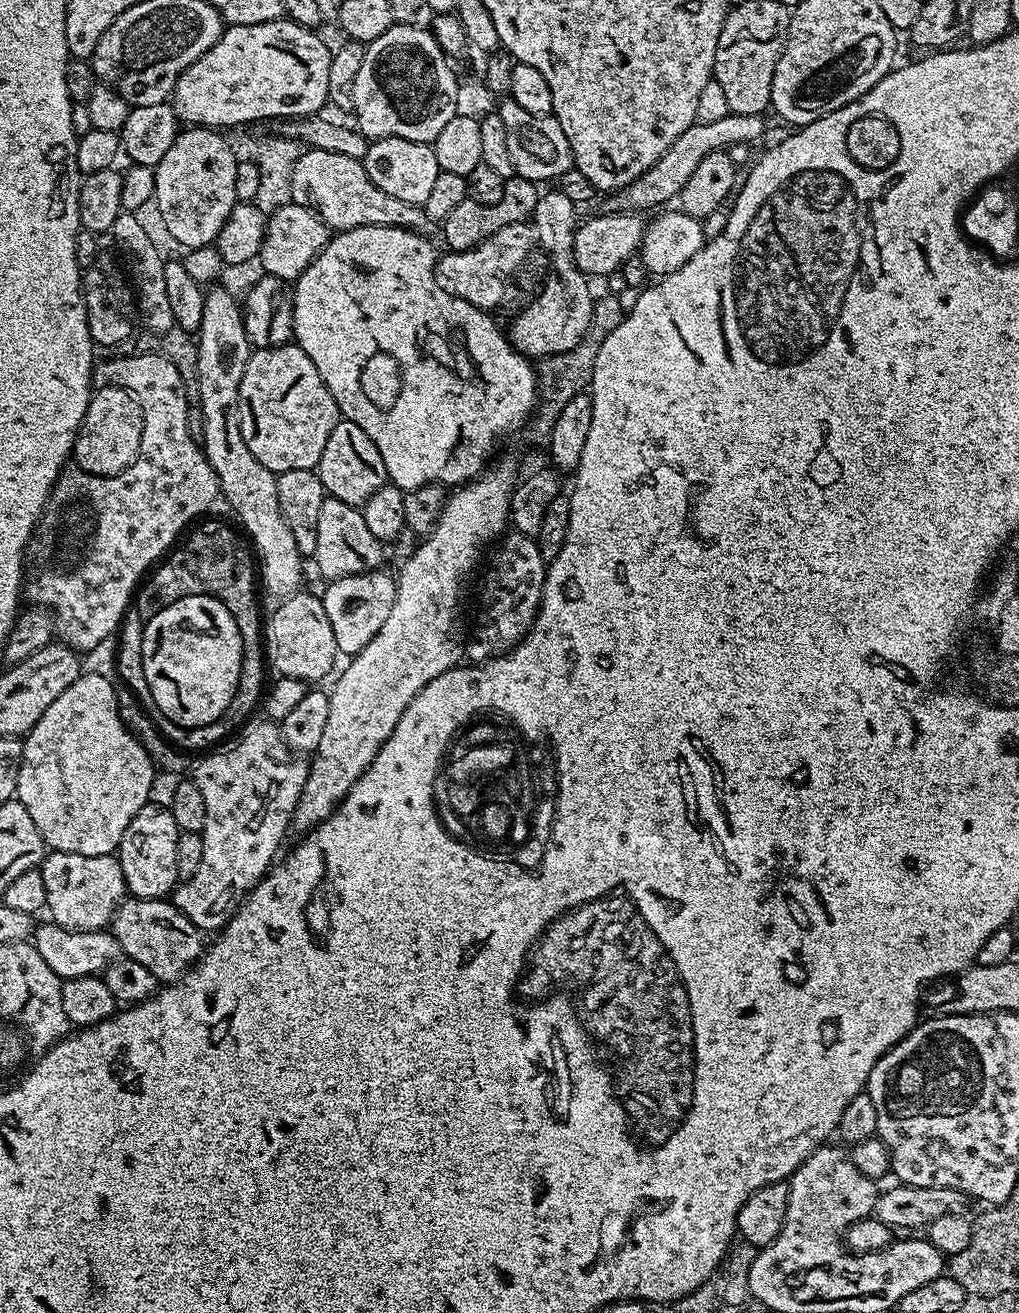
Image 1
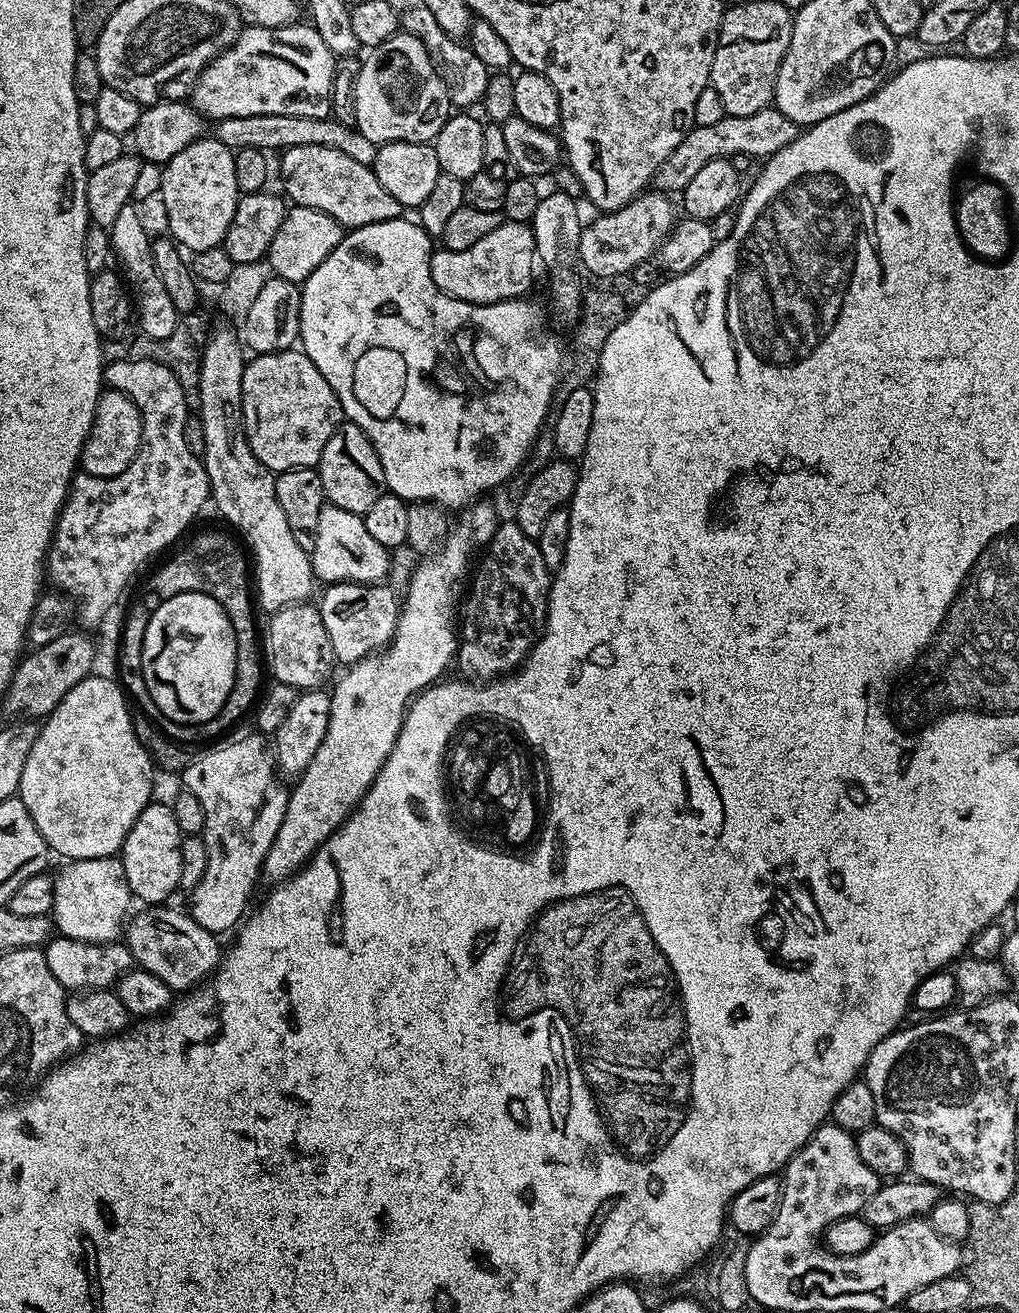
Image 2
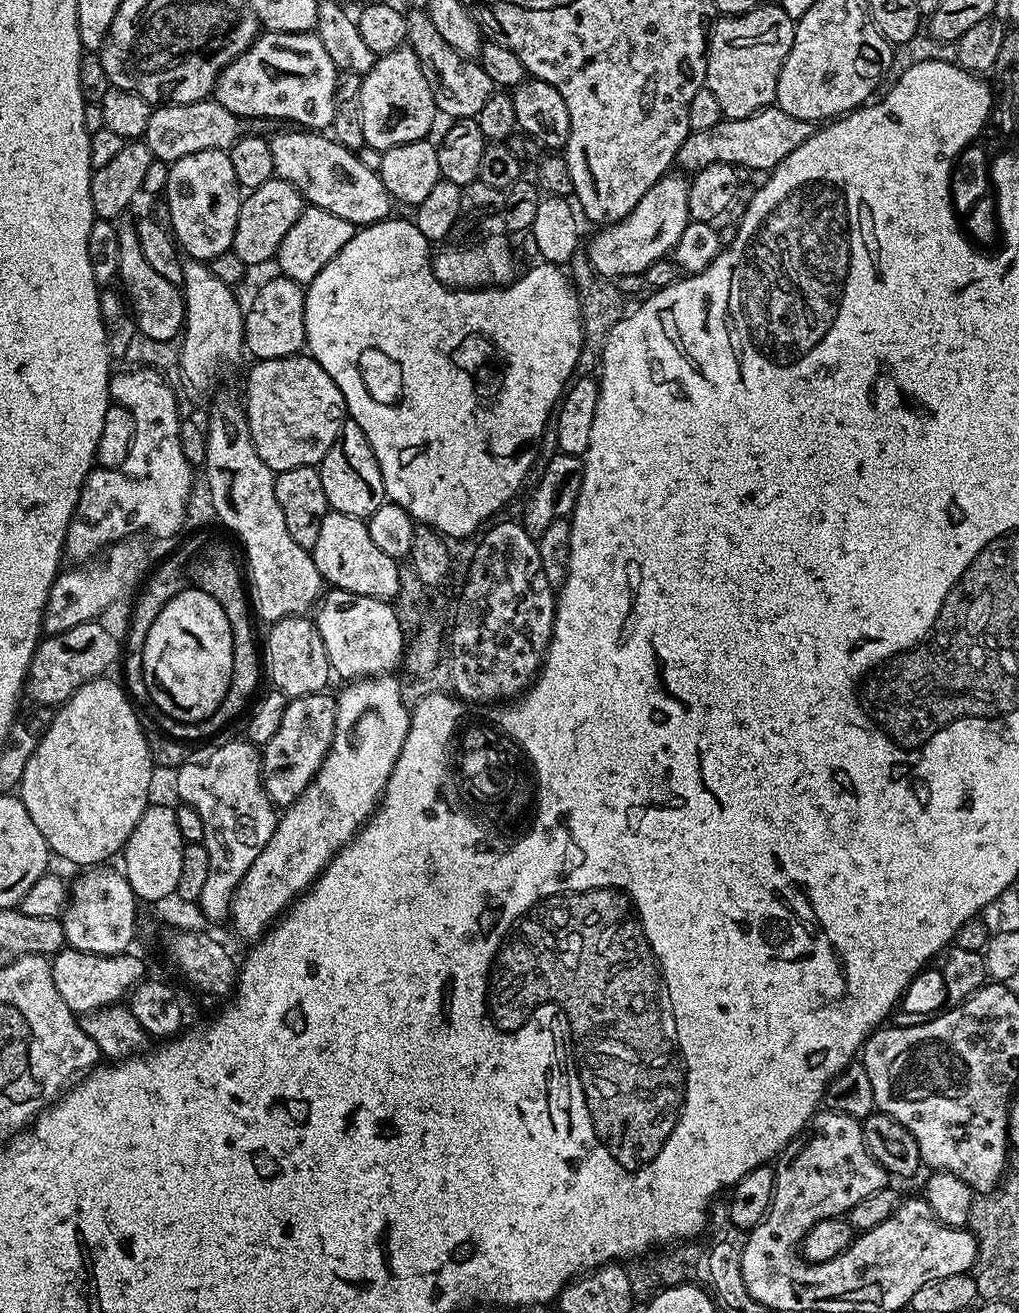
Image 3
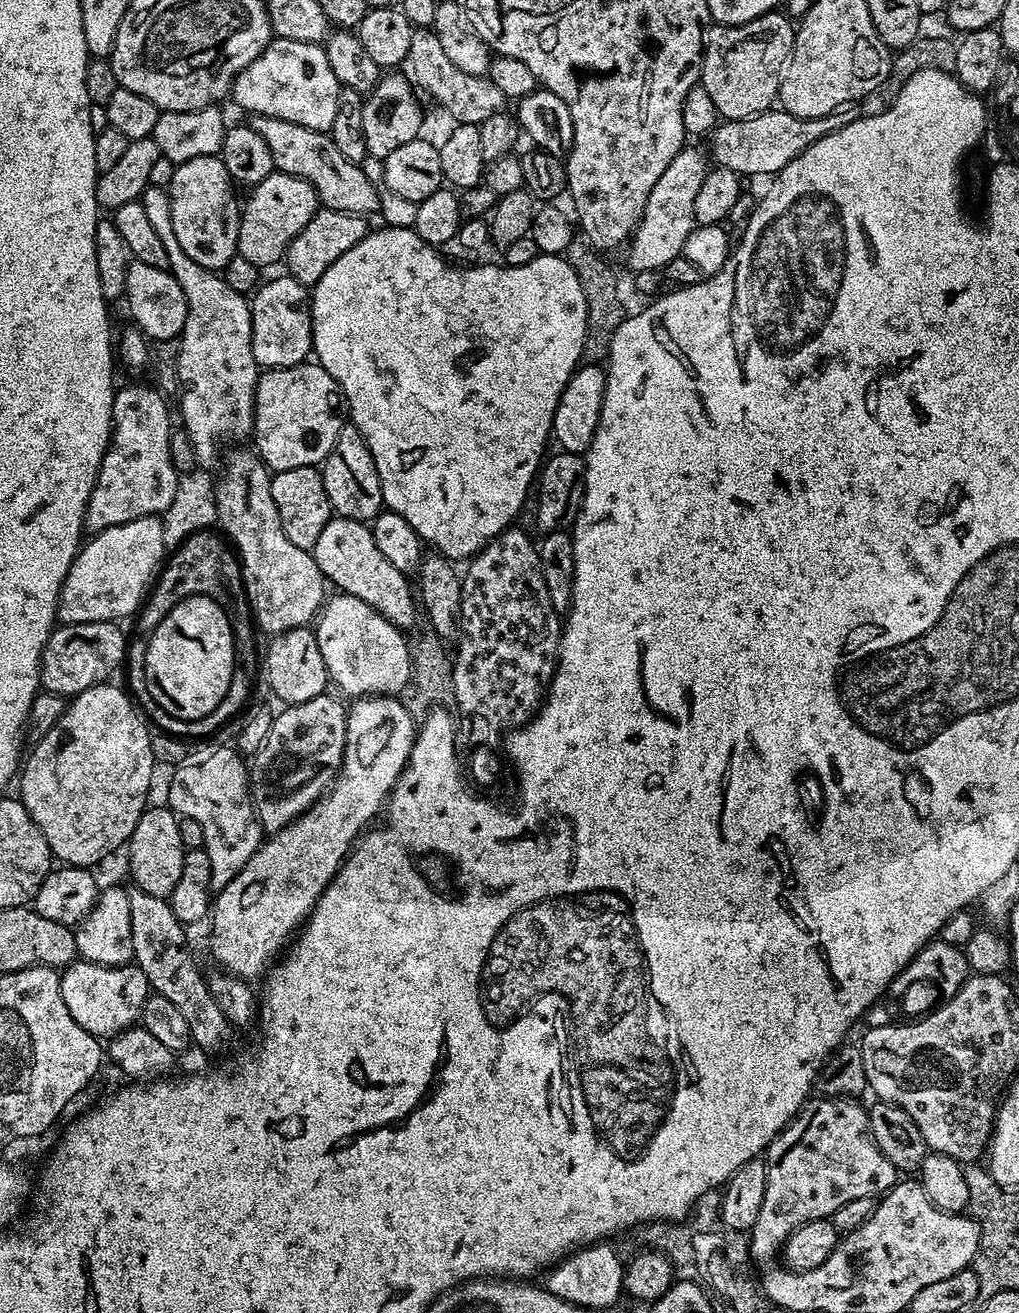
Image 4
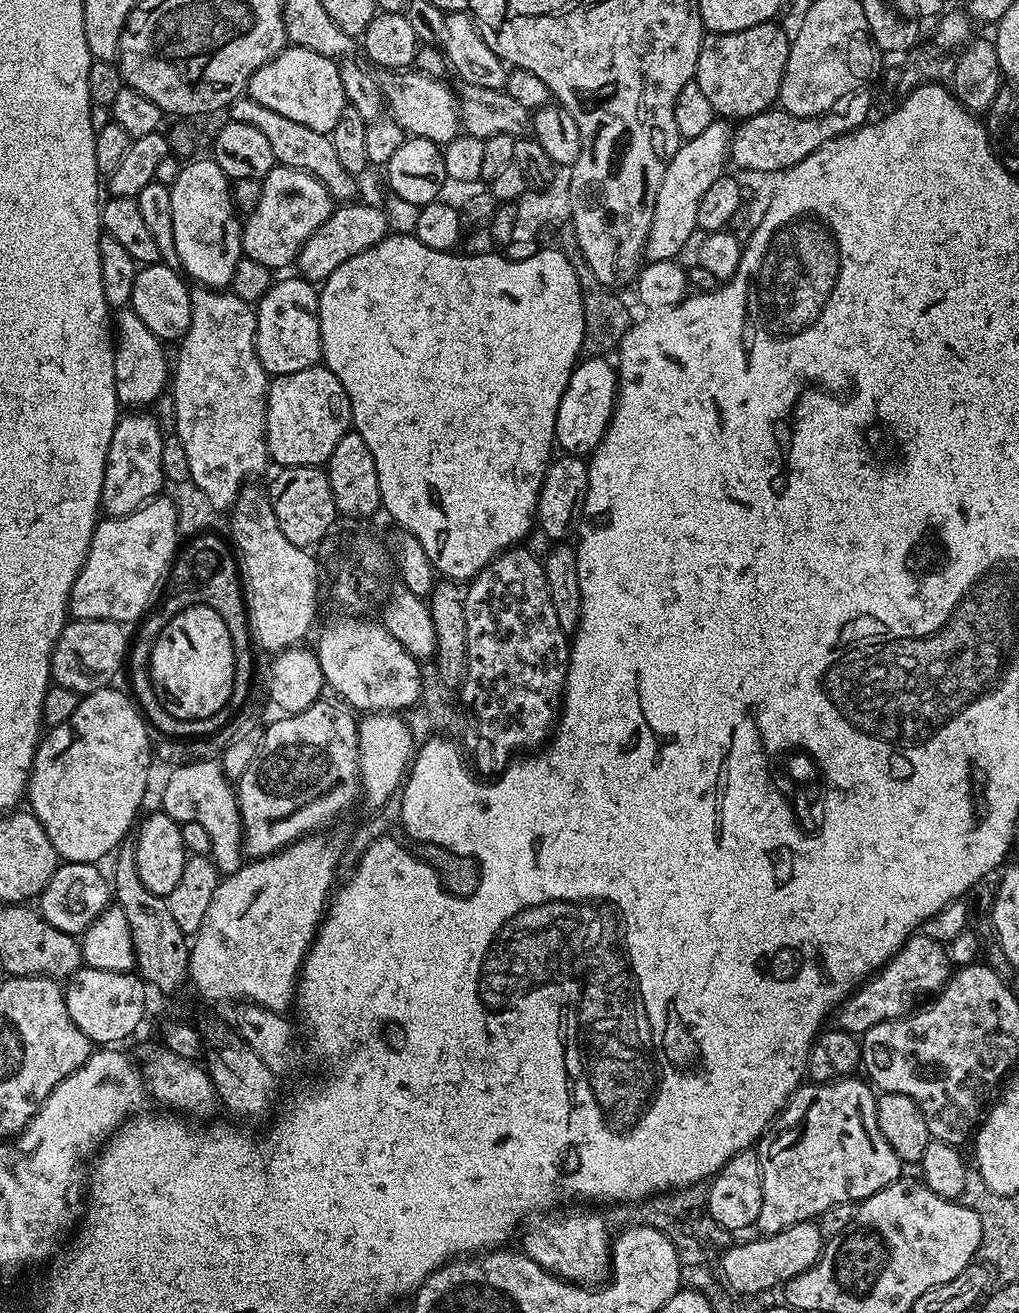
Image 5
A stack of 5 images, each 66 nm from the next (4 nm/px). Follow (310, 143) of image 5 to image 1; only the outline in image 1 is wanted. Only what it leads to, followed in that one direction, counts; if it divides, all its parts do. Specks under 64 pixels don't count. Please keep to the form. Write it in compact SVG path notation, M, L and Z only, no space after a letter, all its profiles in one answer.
M309 147L301 151L292 166L289 188L292 191L292 203L306 206L333 233L349 232L366 226L409 228L421 234L429 231L430 221L423 207L402 202L402 198L393 198L391 194L386 194L386 190L378 190L378 186L370 182L370 174L366 174L363 159Z

